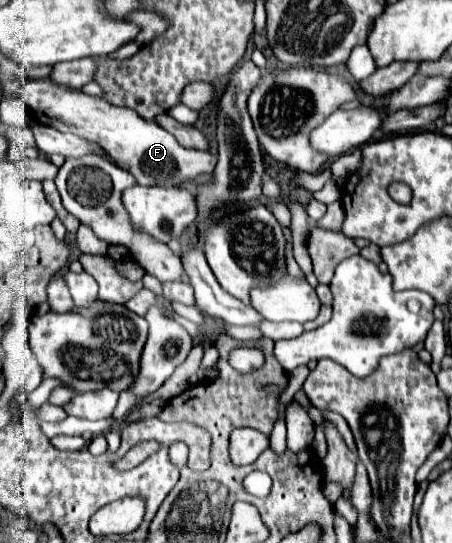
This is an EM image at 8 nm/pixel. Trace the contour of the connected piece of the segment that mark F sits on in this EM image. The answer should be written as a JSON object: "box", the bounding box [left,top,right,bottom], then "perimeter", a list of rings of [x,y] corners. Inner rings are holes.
{"box":[19,78,217,186],"perimeter":[[[49,78],[27,80],[23,96],[19,98],[27,104],[27,108],[33,112],[33,118],[41,124],[57,128],[61,132],[73,132],[75,136],[97,142],[111,156],[113,162],[117,162],[121,168],[135,176],[137,184],[181,186],[187,180],[213,172],[217,164],[215,154],[195,148],[183,148],[155,120],[145,120],[135,110],[125,106],[113,106],[99,96],[89,96],[81,90],[63,88]]]}

